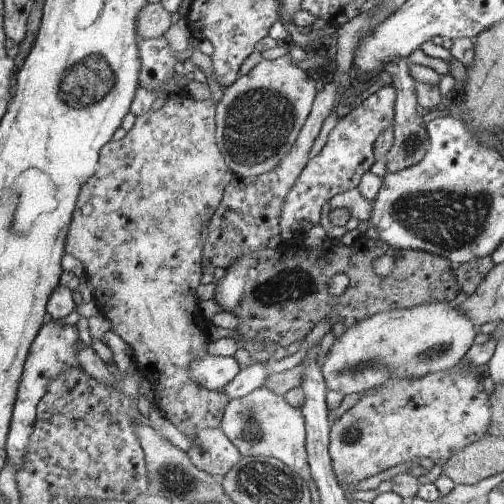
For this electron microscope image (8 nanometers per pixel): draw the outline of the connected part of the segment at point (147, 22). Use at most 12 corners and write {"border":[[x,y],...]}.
{"border":[[161,3],[138,12],[142,39],[160,39],[173,26],[173,16]]}

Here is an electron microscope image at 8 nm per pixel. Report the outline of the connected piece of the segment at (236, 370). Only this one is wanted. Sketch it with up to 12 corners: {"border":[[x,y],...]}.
{"border":[[208,353],[192,366],[205,388],[223,391],[242,371],[235,357]]}

